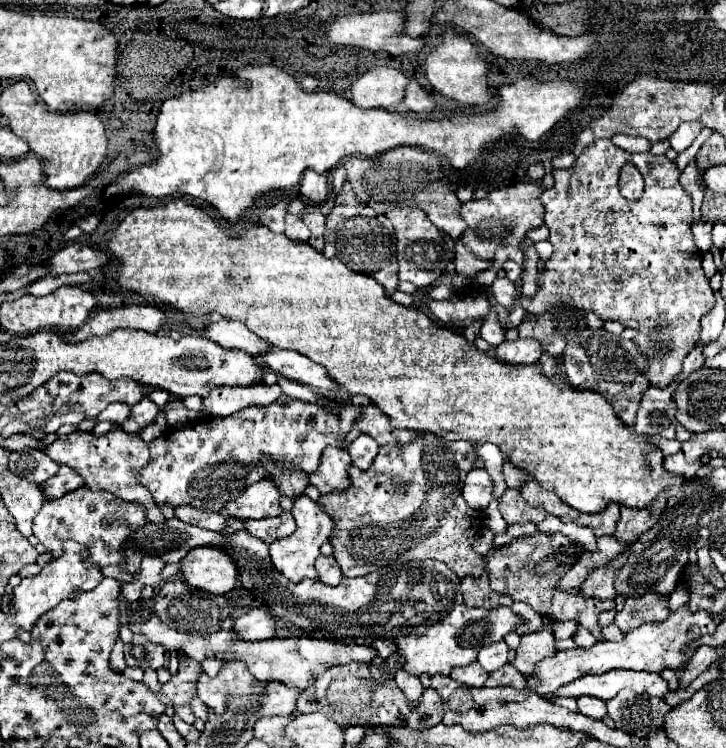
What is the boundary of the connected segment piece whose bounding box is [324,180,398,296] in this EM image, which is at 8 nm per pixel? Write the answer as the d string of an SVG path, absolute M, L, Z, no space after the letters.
M346 180L342 186L332 212L326 216L324 230L324 254L326 258L340 258L348 268L372 276L380 282L390 296L398 286L398 264L396 264L396 238L392 224L384 214L374 212L356 200L350 182Z

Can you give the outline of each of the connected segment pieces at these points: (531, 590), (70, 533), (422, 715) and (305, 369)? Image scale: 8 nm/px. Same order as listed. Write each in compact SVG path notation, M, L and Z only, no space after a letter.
M538 532L530 538L520 538L508 546L504 546L500 552L496 552L492 558L488 558L488 572L490 572L490 586L494 592L504 592L508 594L512 600L516 602L526 602L530 604L538 614L552 614L556 616L556 620L578 620L584 628L588 628L596 640L602 640L602 632L596 620L596 614L602 610L612 610L614 604L612 602L600 602L596 598L584 598L578 590L572 592L560 592L556 588L560 576L564 576L564 572L570 566L558 566L554 572L538 576L532 572L532 566L540 560L546 558L548 554L554 552L562 552L562 554L572 554L576 550L576 544L570 542L566 536L562 534L544 534Z
M82 486L42 506L42 510L34 518L34 536L54 558L62 554L62 540L76 540L88 548L90 552L88 564L108 566L108 564L120 564L124 560L120 554L122 544L144 522L146 516L140 504L124 502L114 494L96 492L96 490L88 490L88 486Z
M356 661L332 666L332 670L326 670L308 690L300 694L296 710L318 710L328 718L332 718L340 728L364 726L366 730L374 726L392 726L392 724L424 730L436 726L444 716L442 700L432 688L424 690L416 708L410 708L410 704L404 698L404 692L394 682L390 684L374 682L372 674L368 672L368 666Z
M272 348L268 350L268 354L264 354L264 358L260 358L260 362L266 364L270 370L278 372L280 376L296 380L300 384L308 384L308 386L314 386L318 390L328 390L328 392L336 390L336 382L330 380L326 370L320 364L304 358L302 354Z

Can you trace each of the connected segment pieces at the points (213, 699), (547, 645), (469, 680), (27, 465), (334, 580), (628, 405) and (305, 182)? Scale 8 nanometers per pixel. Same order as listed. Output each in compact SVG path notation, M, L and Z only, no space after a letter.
M228 662L228 666L222 666L220 672L210 678L208 674L202 674L196 682L196 694L198 698L210 706L214 712L224 712L224 696L226 694L262 694L260 682L248 674L248 666L242 662Z
M542 616L542 628L538 632L532 634L524 634L520 640L520 646L516 650L516 660L514 660L514 668L520 670L524 676L532 674L532 668L536 668L536 662L556 654L556 638L552 632L554 626L554 618L544 618Z
M472 662L470 666L464 666L464 668L454 668L450 672L450 676L464 684L464 686L484 686L484 680L488 678L488 672L478 664L478 662Z
M24 448L24 450L12 452L8 468L12 470L12 474L22 476L28 482L36 482L36 484L46 482L50 476L58 472L58 464L52 462L46 456L46 452L38 448Z
M318 556L316 558L316 570L318 570L318 580L328 584L328 586L336 586L342 578L340 566L332 556Z
M638 374L636 380L632 384L622 384L622 382L600 382L600 384L586 384L586 386L580 386L580 390L594 390L598 394L602 394L614 408L616 416L632 426L634 424L634 418L636 418L636 410L638 410L638 404L640 404L640 398L644 396L644 390L648 390L650 382L646 376Z
M306 170L300 182L300 194L314 204L322 204L328 196L328 178L314 170Z

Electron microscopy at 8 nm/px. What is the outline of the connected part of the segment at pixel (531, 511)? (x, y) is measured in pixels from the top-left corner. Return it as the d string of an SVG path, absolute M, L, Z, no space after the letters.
M506 490L500 498L500 512L502 518L508 524L518 524L518 522L542 522L544 520L544 510L536 510L532 506L528 506L528 502L520 496L518 490Z

